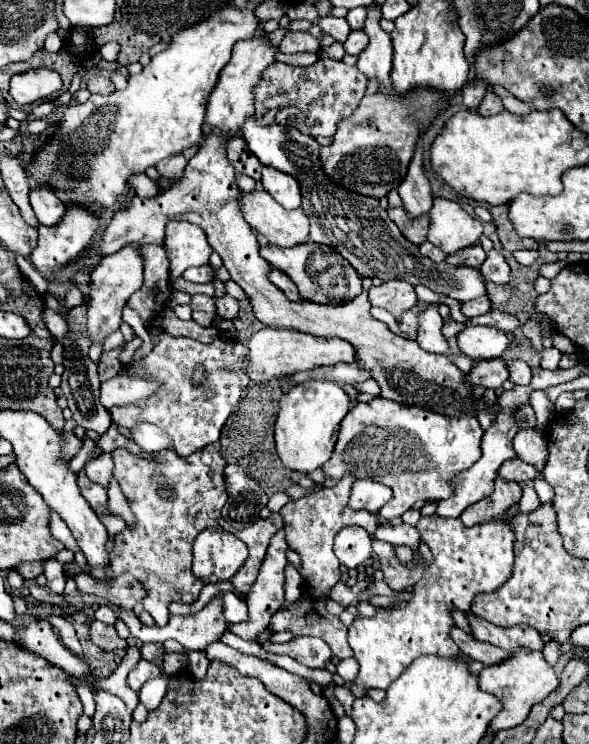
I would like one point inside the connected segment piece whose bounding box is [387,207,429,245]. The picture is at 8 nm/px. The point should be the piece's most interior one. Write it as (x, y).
(415, 230)

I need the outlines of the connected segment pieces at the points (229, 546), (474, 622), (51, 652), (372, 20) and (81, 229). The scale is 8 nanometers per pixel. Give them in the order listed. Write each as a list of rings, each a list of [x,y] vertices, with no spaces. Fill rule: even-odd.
[[[209,527],[195,539],[193,573],[205,579],[205,583],[229,581],[245,559],[245,543],[221,527]]]
[[[467,613],[467,621],[471,625],[471,633],[475,639],[493,643],[495,647],[511,651],[513,647],[531,647],[543,649],[543,639],[537,629],[529,625],[515,625],[515,627],[499,627],[485,619],[481,619],[475,613]]]
[[[31,621],[29,625],[19,627],[17,639],[23,639],[29,651],[41,655],[51,665],[61,667],[65,673],[85,677],[91,671],[83,659],[79,659],[77,655],[73,655],[69,649],[61,645],[59,637],[55,637],[53,627],[47,621]]]
[[[369,9],[367,23],[365,23],[365,29],[363,29],[369,35],[369,45],[359,53],[357,69],[367,79],[377,79],[379,81],[379,93],[393,95],[393,91],[389,87],[393,47],[391,47],[389,35],[379,27],[379,21],[381,21],[381,13]]]
[[[77,205],[67,207],[65,219],[61,223],[57,223],[57,227],[45,227],[45,225],[39,227],[39,243],[37,243],[37,249],[31,253],[31,263],[47,277],[71,267],[75,263],[75,259],[89,245],[97,227],[99,227],[99,219],[93,213],[89,213]]]

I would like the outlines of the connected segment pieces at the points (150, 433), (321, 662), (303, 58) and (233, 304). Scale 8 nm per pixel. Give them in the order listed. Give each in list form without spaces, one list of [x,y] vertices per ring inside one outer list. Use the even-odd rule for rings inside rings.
[[[141,423],[141,427],[133,427],[133,441],[149,451],[149,453],[159,453],[159,451],[167,451],[167,449],[173,449],[173,441],[171,437],[161,431],[157,425],[151,425],[151,423]]]
[[[295,637],[287,643],[277,643],[277,645],[265,643],[265,651],[289,655],[309,669],[323,669],[331,659],[329,645],[325,645],[321,639],[315,637]]]
[[[277,53],[277,61],[293,65],[293,67],[305,67],[305,65],[313,65],[319,59],[317,53],[295,53],[295,55],[285,55],[285,53]]]
[[[229,293],[221,295],[221,297],[213,297],[215,305],[217,305],[217,313],[223,315],[223,319],[235,319],[239,313],[239,303],[235,297],[231,297]]]

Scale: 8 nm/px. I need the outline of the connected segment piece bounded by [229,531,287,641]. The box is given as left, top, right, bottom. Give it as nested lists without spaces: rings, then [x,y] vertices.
[[[277,531],[271,539],[271,545],[269,545],[269,551],[263,559],[263,565],[261,565],[261,571],[259,571],[259,577],[257,581],[253,583],[251,591],[247,593],[247,607],[249,607],[249,619],[245,623],[229,623],[229,631],[235,633],[237,637],[245,639],[245,641],[257,641],[257,635],[263,633],[267,627],[269,627],[269,621],[271,621],[271,615],[273,611],[277,611],[283,601],[285,601],[285,577],[283,577],[283,569],[287,565],[287,557],[285,557],[285,551],[287,551],[287,543],[285,543],[285,535],[283,531]]]

